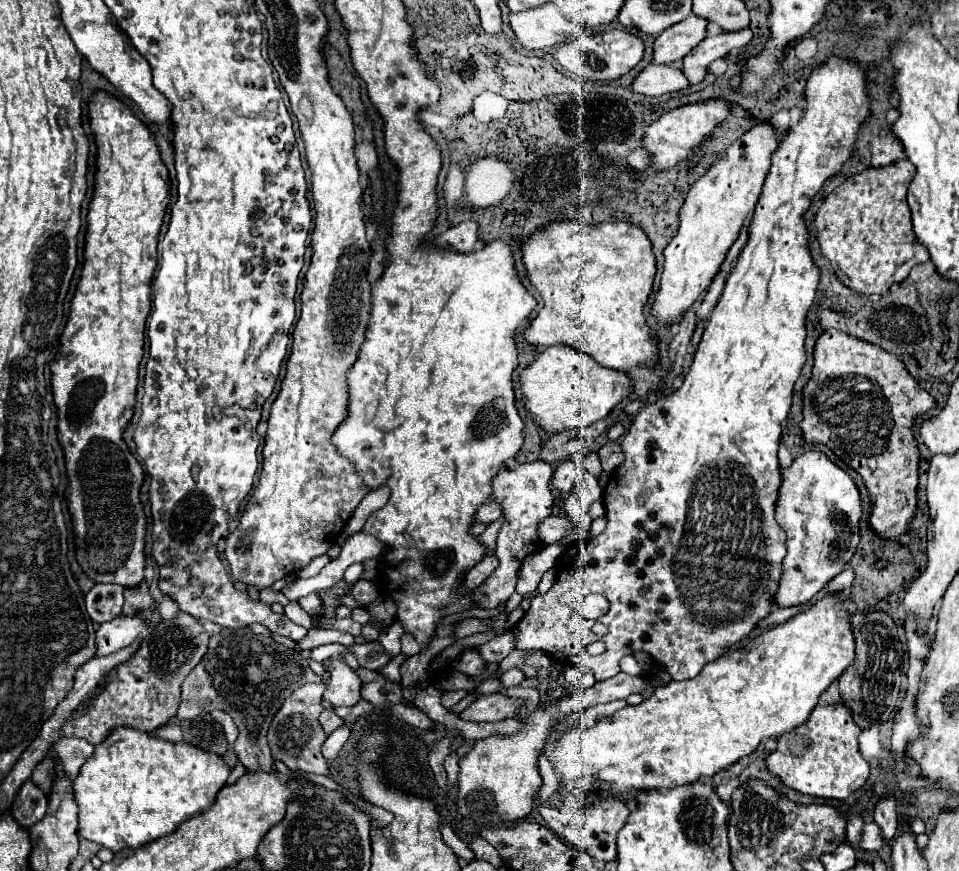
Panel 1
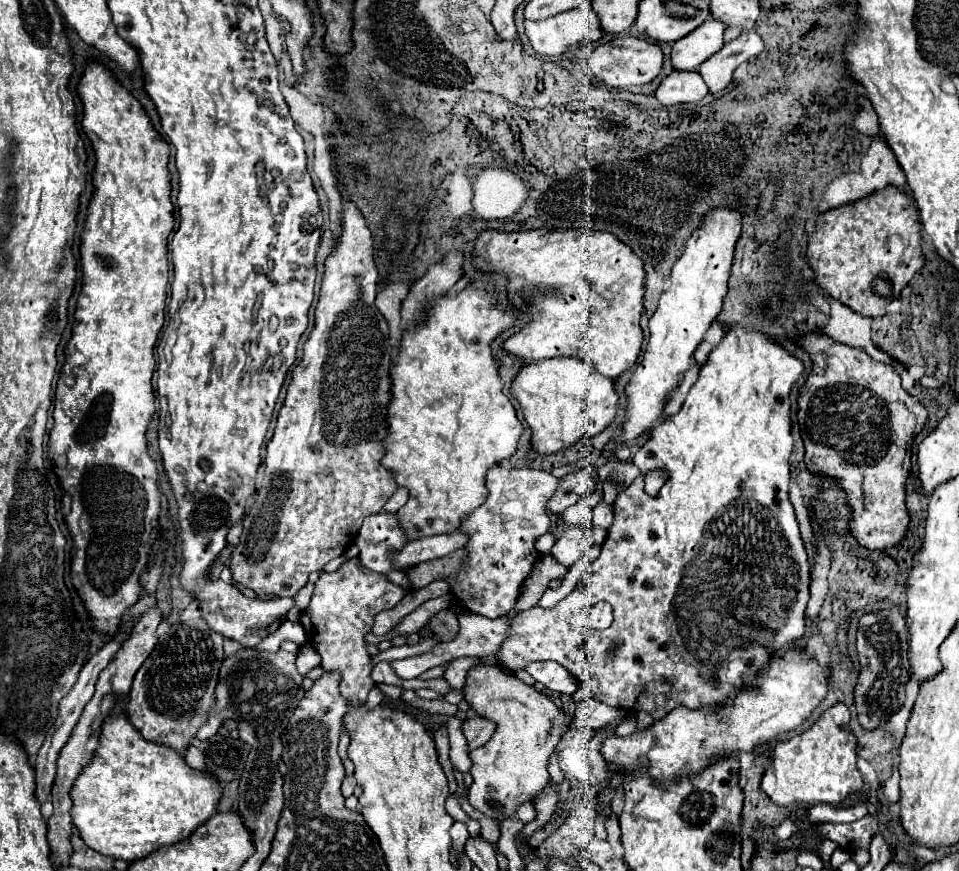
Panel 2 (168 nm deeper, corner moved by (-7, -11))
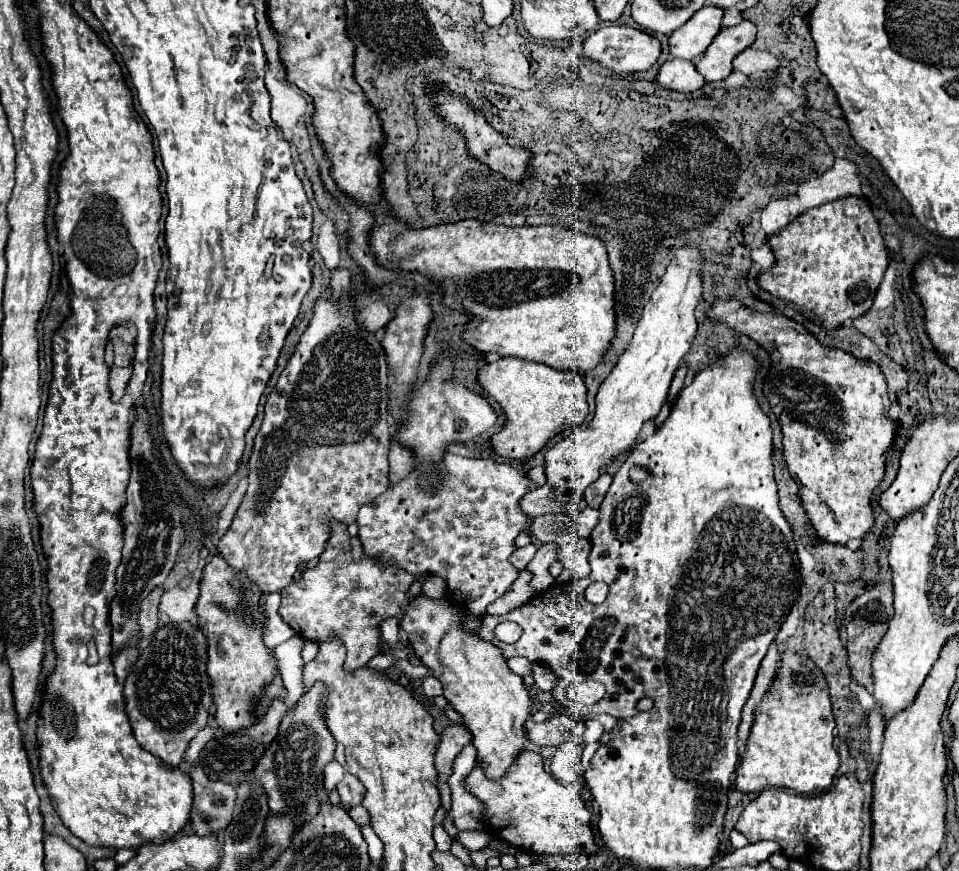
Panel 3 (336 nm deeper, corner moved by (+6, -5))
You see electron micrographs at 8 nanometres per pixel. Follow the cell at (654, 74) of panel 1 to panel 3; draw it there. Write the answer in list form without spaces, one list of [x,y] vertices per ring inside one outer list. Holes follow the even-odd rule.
[[[672,59],[660,67],[656,81],[668,89],[676,91],[698,91],[706,83],[696,71],[696,65],[686,59]]]

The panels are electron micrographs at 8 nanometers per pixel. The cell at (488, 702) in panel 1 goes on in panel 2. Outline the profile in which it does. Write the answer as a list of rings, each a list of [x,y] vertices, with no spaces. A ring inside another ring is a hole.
[[[477,715],[473,719],[469,717],[463,723],[463,735],[469,743],[469,749],[477,749],[479,745],[485,745],[491,739],[491,735],[495,733],[495,729],[497,729],[497,725],[481,715]]]

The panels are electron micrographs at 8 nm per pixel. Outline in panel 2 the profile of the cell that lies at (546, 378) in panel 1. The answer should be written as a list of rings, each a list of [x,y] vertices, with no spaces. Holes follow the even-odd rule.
[[[555,357],[525,365],[511,383],[511,395],[523,409],[523,417],[533,431],[531,445],[539,453],[557,453],[585,435],[599,435],[613,423],[619,407],[615,383],[575,357]]]

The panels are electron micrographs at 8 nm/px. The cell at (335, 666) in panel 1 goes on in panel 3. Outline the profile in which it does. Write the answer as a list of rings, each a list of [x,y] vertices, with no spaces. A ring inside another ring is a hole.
[[[330,521],[330,541],[326,553],[318,565],[308,569],[298,581],[280,591],[282,601],[278,607],[280,617],[296,631],[296,635],[312,641],[326,641],[330,637],[342,639],[348,649],[344,669],[354,671],[364,667],[374,655],[380,653],[380,623],[388,617],[402,613],[402,601],[408,599],[414,577],[394,565],[382,565],[382,561],[370,561],[362,553],[358,537],[350,537],[346,525]]]

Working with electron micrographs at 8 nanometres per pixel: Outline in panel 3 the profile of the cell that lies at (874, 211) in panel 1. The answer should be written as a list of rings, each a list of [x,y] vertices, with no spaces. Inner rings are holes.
[[[844,197],[808,209],[786,229],[768,237],[768,245],[776,263],[772,269],[756,275],[760,289],[796,305],[802,313],[818,320],[826,331],[834,331],[844,321],[856,319],[870,309],[876,287],[888,267],[888,251],[878,221],[870,203],[860,197]]]

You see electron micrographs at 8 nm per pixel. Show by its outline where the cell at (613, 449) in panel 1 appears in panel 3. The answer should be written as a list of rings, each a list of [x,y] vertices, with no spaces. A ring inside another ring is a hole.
[[[602,473],[600,481],[592,483],[592,485],[586,489],[586,495],[584,495],[584,497],[586,497],[588,507],[598,509],[598,507],[602,505],[602,499],[604,499],[604,495],[606,495],[606,491],[608,491],[610,483],[612,483],[612,477],[610,477],[610,475],[606,475],[606,473]]]

